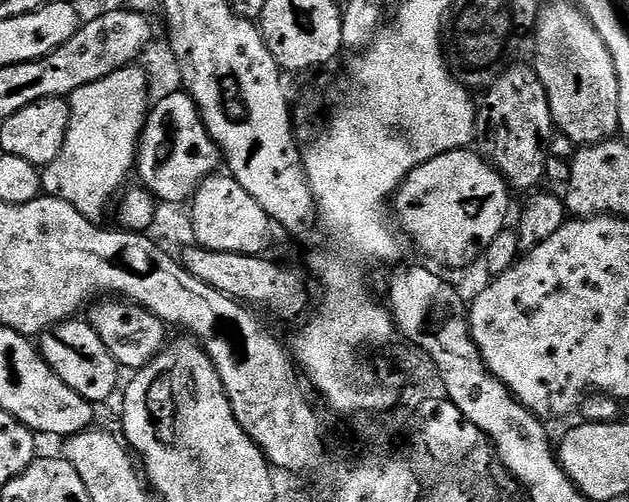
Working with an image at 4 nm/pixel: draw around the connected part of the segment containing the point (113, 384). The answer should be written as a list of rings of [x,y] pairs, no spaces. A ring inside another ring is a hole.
[[[86,320],[58,322],[56,326],[43,331],[37,345],[49,368],[53,368],[53,372],[57,372],[57,376],[61,376],[61,380],[65,380],[69,388],[73,388],[73,392],[85,396],[85,400],[92,404],[100,404],[99,402],[105,401],[115,389],[116,391],[120,389],[121,367],[109,352],[109,348],[105,348],[101,336],[97,336],[90,322]]]

